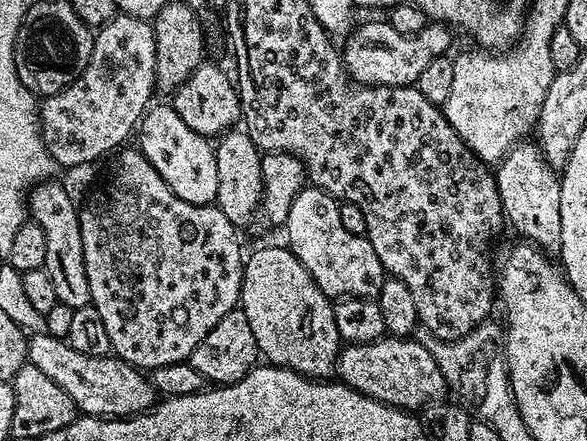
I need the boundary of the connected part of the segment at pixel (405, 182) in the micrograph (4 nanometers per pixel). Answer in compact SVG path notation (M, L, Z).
M352 80L345 85L345 117L337 121L293 121L293 133L289 133L289 125L285 125L285 145L280 152L291 153L304 163L308 180L318 189L336 197L338 202L350 201L359 212L365 216L364 232L369 238L371 247L375 247L375 255L379 255L379 263L390 277L398 277L415 298L417 319L422 326L433 332L432 336L439 341L454 341L457 337L467 335L482 321L490 316L489 312L495 309L495 281L489 278L489 261L485 258L485 244L493 237L493 232L503 225L501 200L497 190L496 176L490 166L474 156L468 146L462 141L454 127L447 121L442 110L433 105L413 85L362 85Z

